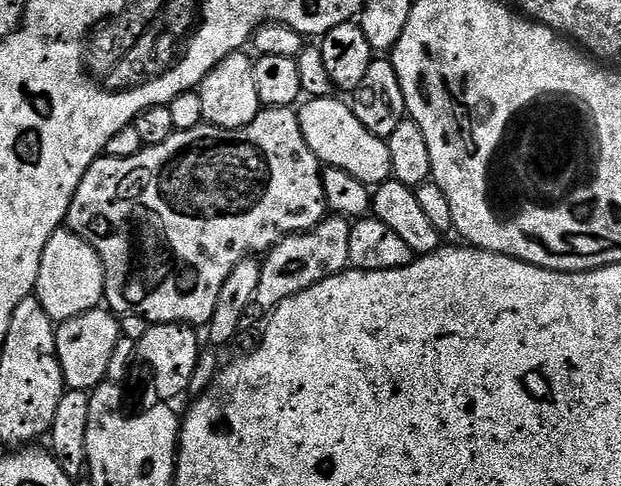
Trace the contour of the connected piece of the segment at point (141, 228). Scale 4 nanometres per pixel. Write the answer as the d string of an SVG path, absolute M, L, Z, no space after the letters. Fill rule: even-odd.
M264 107L258 113L258 117L254 117L254 121L250 121L250 125L245 127L222 129L201 125L185 131L176 130L166 141L153 147L143 146L138 153L130 157L96 159L94 165L86 169L86 177L82 177L74 193L74 201L68 210L66 227L78 237L82 237L82 241L89 243L98 253L104 266L104 303L117 316L137 315L144 317L149 325L154 323L206 325L210 317L214 317L214 305L218 305L218 293L222 293L222 285L226 285L226 277L230 277L238 261L267 253L288 236L301 235L303 231L314 229L329 214L326 193L323 191L326 176L320 170L322 170L321 161L311 151L306 138L302 135L297 112L292 107Z

